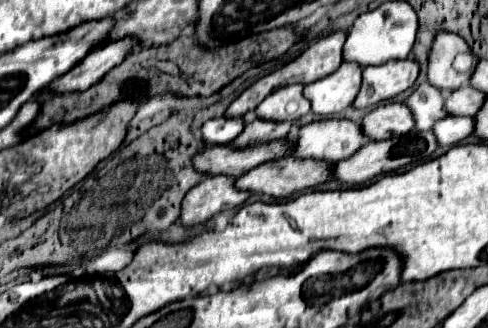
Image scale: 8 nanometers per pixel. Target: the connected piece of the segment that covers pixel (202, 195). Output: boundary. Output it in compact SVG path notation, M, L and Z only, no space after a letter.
M215 175L205 177L195 185L183 199L183 225L197 225L211 219L215 213L225 209L235 209L247 201L251 193L235 187L235 177Z

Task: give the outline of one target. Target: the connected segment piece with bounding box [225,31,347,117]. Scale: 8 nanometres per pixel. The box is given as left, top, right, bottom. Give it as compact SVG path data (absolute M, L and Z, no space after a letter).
M335 31L335 33L331 33L331 35L327 35L327 37L323 37L323 39L319 39L317 43L313 43L309 49L305 49L297 59L293 59L291 63L287 63L285 67L281 67L281 69L277 69L277 71L273 71L271 75L267 75L267 77L263 77L263 79L259 79L257 83L253 83L249 89L245 89L231 105L229 105L229 109L227 109L227 117L239 117L239 115L245 115L245 113L249 113L249 111L253 111L269 93L273 93L275 89L279 89L279 87L285 87L285 85L293 85L293 83L303 83L303 85L307 85L307 83L313 83L313 81L317 81L317 79L323 79L323 77L327 77L329 73L333 73L333 71L337 71L337 67L343 63L343 57L341 57L341 47L343 47L343 43L345 43L345 37L347 37L347 31Z

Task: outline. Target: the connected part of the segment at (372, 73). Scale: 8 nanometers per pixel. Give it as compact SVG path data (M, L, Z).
M391 59L377 67L365 67L363 85L357 99L353 101L353 107L363 109L379 101L391 99L407 91L417 77L419 77L419 63L411 59L403 59L403 61Z

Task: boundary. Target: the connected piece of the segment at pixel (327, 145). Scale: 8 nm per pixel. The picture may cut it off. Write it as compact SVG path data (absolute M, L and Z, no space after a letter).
M327 119L327 121L313 121L299 129L295 145L295 157L311 157L311 159L325 159L329 163L343 161L355 155L367 137L359 123L351 119Z

